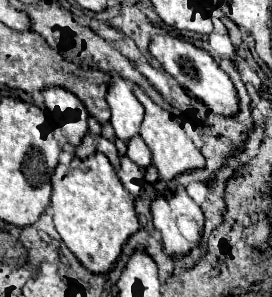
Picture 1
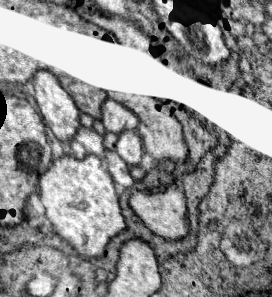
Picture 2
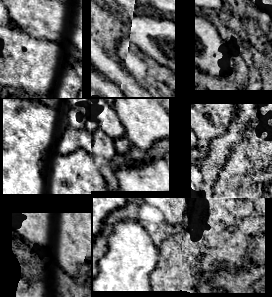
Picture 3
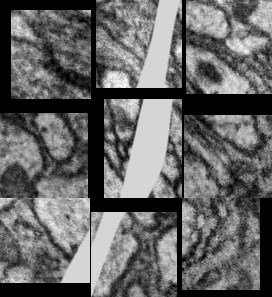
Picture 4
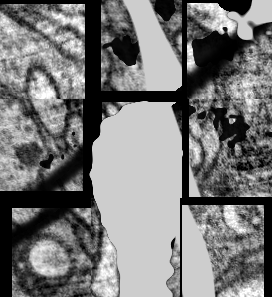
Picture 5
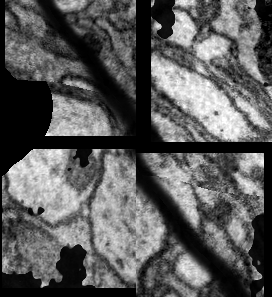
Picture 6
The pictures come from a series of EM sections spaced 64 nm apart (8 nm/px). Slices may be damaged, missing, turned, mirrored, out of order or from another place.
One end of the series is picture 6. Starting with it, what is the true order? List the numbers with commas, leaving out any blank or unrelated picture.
6, 4, 1, 3, 2, 5

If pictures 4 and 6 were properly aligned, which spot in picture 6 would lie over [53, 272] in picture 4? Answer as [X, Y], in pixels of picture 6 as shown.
[100, 279]

